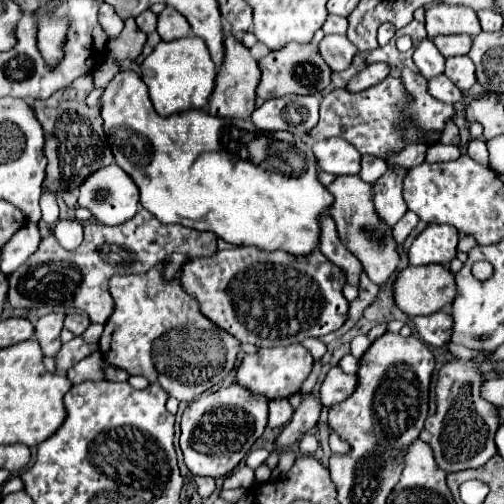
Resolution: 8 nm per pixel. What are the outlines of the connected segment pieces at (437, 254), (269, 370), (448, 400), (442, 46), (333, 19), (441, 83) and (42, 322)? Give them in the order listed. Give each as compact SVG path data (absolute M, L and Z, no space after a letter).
M429 225L423 233L417 235L409 249L411 265L449 265L457 255L459 233L451 225Z
M289 345L289 347L265 347L259 349L253 355L245 355L243 361L237 367L237 377L235 383L245 387L249 393L253 395L263 395L269 401L273 399L285 399L291 397L295 393L299 393L303 381L309 377L311 369L313 369L313 357L311 353L303 347L303 345Z
M453 359L451 363L445 363L439 371L437 413L435 417L427 417L425 429L421 431L419 439L433 449L435 461L445 473L481 467L497 453L493 437L499 427L499 417L495 405L481 399L481 383L483 377L477 369L477 363L473 361Z
M443 35L443 37L433 37L433 43L441 51L443 57L467 55L469 49L471 49L471 37L469 35Z
M327 15L323 31L325 31L325 35L331 35L331 33L345 35L345 31L347 31L347 19L339 17L339 15Z
M439 75L435 79L429 81L429 93L437 99L437 101L443 101L443 103L457 103L463 99L463 93L445 77L445 75Z
M49 313L41 317L35 325L35 339L39 341L45 355L55 355L61 347L59 333L63 329L63 315L61 313Z

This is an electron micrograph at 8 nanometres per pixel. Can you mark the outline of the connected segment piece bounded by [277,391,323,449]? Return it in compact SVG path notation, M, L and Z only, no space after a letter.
M301 391L301 405L295 409L293 419L289 425L285 425L283 433L277 439L279 449L287 449L291 445L295 445L295 441L299 441L307 431L311 431L317 423L319 423L319 415L321 415L321 397Z

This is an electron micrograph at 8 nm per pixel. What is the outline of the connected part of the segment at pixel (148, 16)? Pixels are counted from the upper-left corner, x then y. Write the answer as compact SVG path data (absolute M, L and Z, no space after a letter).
M149 9L149 11L143 11L141 15L137 15L137 27L145 33L151 33L155 31L155 23L157 23L157 15Z

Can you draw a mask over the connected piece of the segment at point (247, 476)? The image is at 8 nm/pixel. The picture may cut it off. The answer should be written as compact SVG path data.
M248 466L238 467L232 472L232 476L226 477L223 489L249 488L251 486L251 468Z

